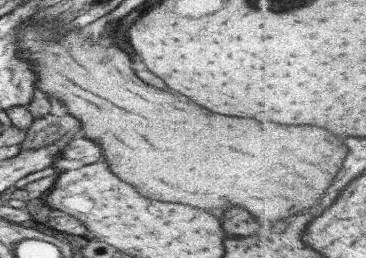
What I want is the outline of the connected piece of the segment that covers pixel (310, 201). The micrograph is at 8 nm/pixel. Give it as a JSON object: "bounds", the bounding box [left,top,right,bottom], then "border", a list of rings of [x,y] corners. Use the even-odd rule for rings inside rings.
{"bounds":[16,20,348,224],"border":[[[26,20],[16,34],[20,58],[26,58],[36,74],[34,86],[62,102],[68,114],[76,116],[80,122],[84,138],[102,148],[102,158],[112,164],[110,170],[120,180],[136,186],[136,190],[144,196],[158,196],[156,200],[160,202],[178,202],[200,210],[230,208],[230,204],[242,206],[258,220],[258,224],[272,224],[318,206],[348,156],[348,146],[344,140],[336,138],[330,130],[316,126],[262,124],[250,118],[212,114],[180,94],[162,92],[140,82],[130,68],[126,52],[114,44],[112,34],[88,38],[88,34],[78,28],[68,30],[68,34],[60,34],[58,42],[44,42],[40,40],[40,34],[34,32],[40,32],[40,26]]]}

